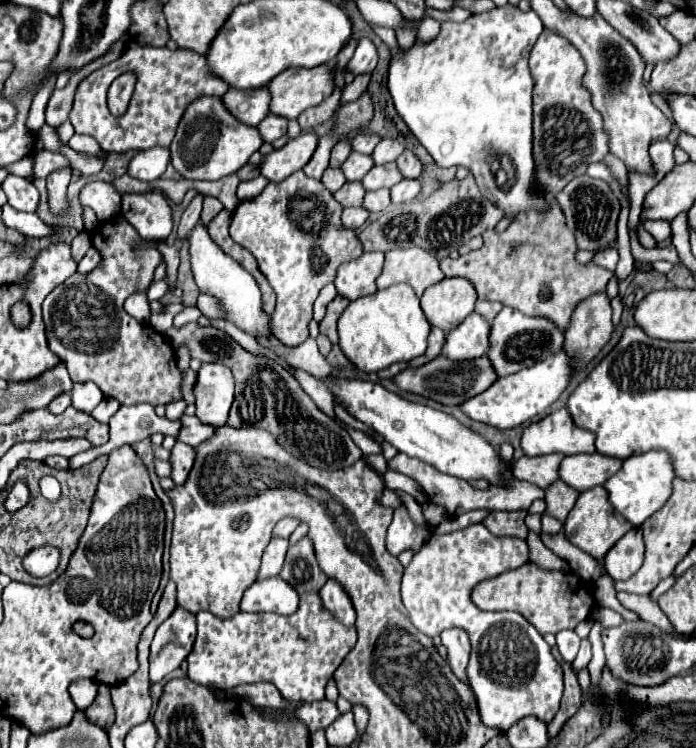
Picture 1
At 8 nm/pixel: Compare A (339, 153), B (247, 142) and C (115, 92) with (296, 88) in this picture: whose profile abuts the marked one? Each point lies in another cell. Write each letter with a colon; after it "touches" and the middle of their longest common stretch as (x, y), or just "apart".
A: apart
B: apart
C: apart

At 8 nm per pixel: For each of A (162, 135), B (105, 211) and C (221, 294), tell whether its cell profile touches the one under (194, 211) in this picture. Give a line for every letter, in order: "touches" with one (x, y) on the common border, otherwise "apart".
A: apart
B: apart
C: touches (190, 230)

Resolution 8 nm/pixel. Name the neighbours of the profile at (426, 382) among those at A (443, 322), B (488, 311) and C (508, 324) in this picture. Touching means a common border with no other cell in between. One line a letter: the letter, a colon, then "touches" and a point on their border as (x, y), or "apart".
A: apart
B: apart
C: touches (492, 365)

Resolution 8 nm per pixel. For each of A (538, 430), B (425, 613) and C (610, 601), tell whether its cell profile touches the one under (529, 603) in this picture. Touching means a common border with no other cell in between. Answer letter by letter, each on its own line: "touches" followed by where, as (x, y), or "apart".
A: apart
B: touches (504, 610)
C: touches (593, 593)

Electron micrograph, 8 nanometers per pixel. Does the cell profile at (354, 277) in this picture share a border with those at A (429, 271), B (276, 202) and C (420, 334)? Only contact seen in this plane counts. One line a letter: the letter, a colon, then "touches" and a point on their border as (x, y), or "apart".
A: touches (380, 272)
B: touches (344, 262)
C: touches (364, 295)

